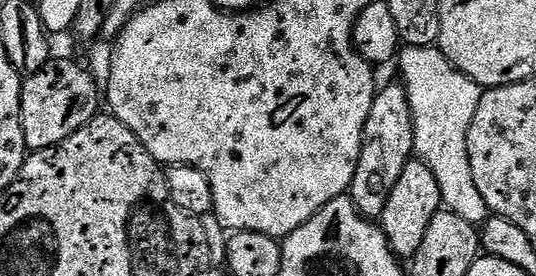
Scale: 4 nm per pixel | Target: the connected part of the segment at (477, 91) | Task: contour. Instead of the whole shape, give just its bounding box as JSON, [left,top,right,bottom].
[396,45,490,225]

